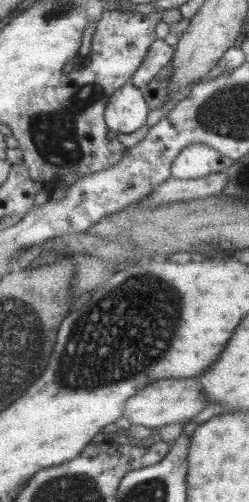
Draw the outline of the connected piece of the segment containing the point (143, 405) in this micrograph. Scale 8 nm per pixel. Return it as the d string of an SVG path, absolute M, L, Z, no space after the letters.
M195 378L160 379L152 381L136 392L136 394L130 396L130 399L124 403L124 413L122 415L128 419L129 424L140 424L140 426L150 429L166 424L187 422L206 406L204 389Z

